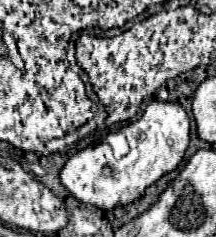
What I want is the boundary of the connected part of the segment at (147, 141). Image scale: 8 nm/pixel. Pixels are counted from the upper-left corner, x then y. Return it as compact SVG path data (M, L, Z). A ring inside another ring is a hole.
M151 101L145 109L145 113L139 117L139 121L133 121L133 123L125 124L122 131L127 138L129 145L131 145L131 151L127 153L127 157L119 159L119 161L113 157L112 148L107 143L101 143L101 145L95 145L95 147L87 147L79 153L75 153L67 163L65 167L61 169L61 183L67 187L67 191L77 197L79 201L83 203L89 203L89 205L95 205L99 209L113 209L113 207L119 207L119 205L127 205L127 203L133 203L137 199L143 197L145 189L149 185L153 185L159 177L175 171L179 167L179 163L183 161L185 157L185 151L189 147L189 117L185 113L185 109L181 105L175 105L175 103L165 103L165 101Z

